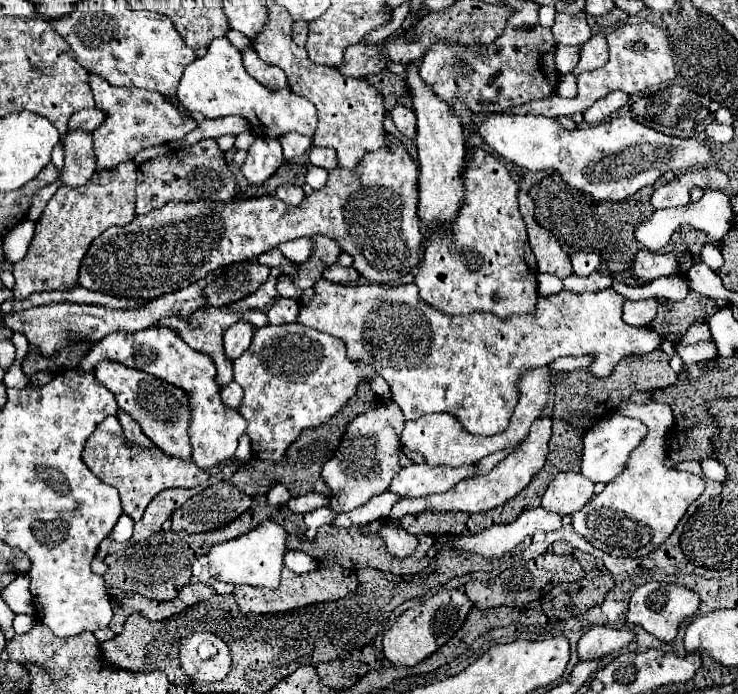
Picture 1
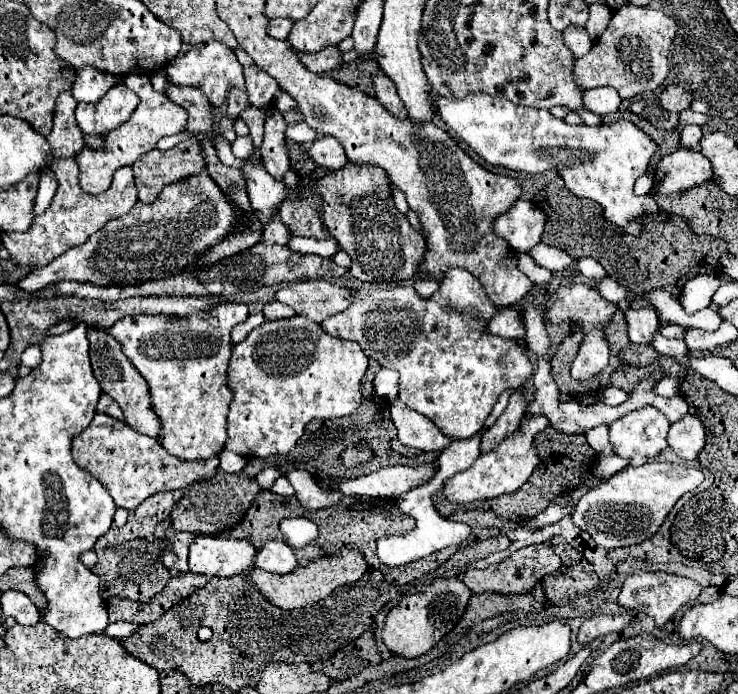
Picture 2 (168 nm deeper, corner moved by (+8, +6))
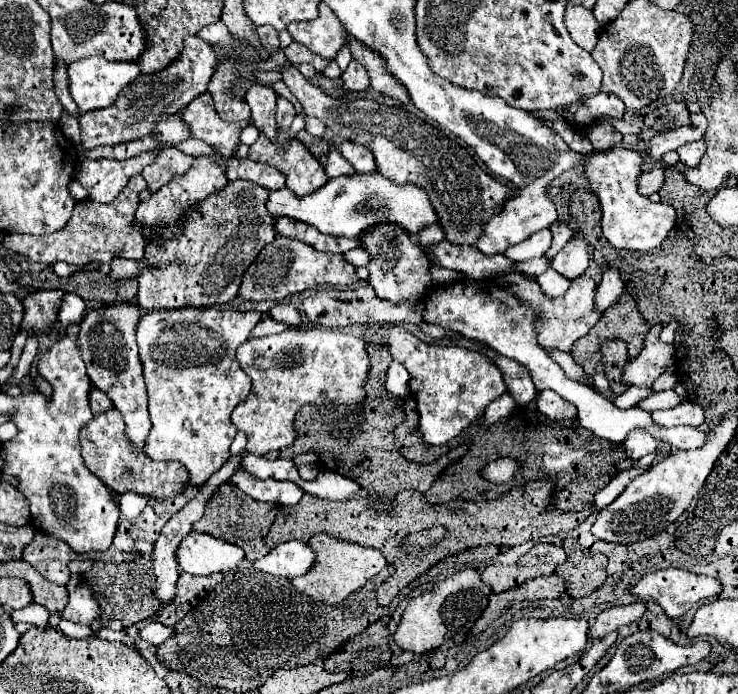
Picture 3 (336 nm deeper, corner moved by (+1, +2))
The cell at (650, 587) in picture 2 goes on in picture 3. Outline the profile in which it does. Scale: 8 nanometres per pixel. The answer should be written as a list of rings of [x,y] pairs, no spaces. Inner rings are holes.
[[[666,568],[666,570],[658,570],[654,574],[646,574],[634,588],[632,588],[632,596],[636,596],[638,600],[646,602],[652,600],[656,602],[668,618],[680,618],[684,616],[690,606],[694,606],[698,600],[702,598],[712,598],[720,594],[720,582],[716,578],[708,578],[708,576],[696,576],[690,574],[686,570],[678,570],[678,568]]]

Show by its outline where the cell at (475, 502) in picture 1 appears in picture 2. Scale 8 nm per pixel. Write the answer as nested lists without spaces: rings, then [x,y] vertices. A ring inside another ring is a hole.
[[[533,414],[523,420],[517,432],[513,436],[505,438],[495,450],[481,454],[467,470],[457,472],[453,478],[445,482],[445,496],[455,502],[455,504],[469,504],[475,500],[485,500],[485,498],[497,498],[501,494],[511,494],[517,492],[531,472],[537,466],[537,456],[535,456],[535,446],[533,446],[533,436],[539,434],[545,426],[549,424],[549,418],[543,414]]]

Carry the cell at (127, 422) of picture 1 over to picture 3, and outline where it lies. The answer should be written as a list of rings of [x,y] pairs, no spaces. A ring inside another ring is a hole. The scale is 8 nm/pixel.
[[[92,388],[92,392],[90,392],[90,408],[92,408],[94,414],[102,414],[102,412],[108,412],[110,408],[114,408],[114,404],[104,392],[100,392],[98,388]]]

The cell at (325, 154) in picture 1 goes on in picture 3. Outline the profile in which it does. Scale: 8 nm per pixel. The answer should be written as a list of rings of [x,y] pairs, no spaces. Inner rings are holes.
[[[340,142],[338,146],[338,152],[352,164],[352,168],[360,174],[366,174],[366,172],[376,172],[376,162],[374,162],[374,156],[368,148],[364,146],[358,146],[354,142]]]

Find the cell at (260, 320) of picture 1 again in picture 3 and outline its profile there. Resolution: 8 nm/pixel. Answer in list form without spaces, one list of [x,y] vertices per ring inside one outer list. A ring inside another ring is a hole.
[[[178,308],[178,310],[154,310],[140,318],[136,326],[136,338],[140,348],[140,360],[144,364],[144,378],[148,388],[148,410],[152,420],[152,432],[146,440],[144,452],[152,460],[176,460],[190,472],[190,484],[202,486],[228,458],[230,444],[236,436],[236,428],[230,422],[232,410],[250,394],[250,376],[240,368],[236,360],[236,348],[250,338],[252,328],[260,322],[262,312],[238,312],[220,308]]]

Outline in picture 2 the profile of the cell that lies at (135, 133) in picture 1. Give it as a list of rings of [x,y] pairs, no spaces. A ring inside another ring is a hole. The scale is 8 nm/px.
[[[129,74],[129,76],[125,76],[123,84],[127,88],[131,88],[141,98],[141,102],[139,102],[137,110],[133,112],[133,116],[127,120],[127,124],[123,124],[121,128],[115,128],[115,132],[109,132],[105,136],[105,148],[103,150],[85,148],[75,158],[79,164],[79,184],[87,194],[105,192],[111,186],[113,174],[117,168],[133,166],[135,160],[139,160],[143,154],[155,150],[157,140],[161,140],[165,136],[181,134],[181,132],[185,132],[185,126],[187,126],[187,112],[183,108],[179,108],[177,104],[171,104],[171,100],[165,94],[155,92],[151,86],[151,80],[147,76]]]

